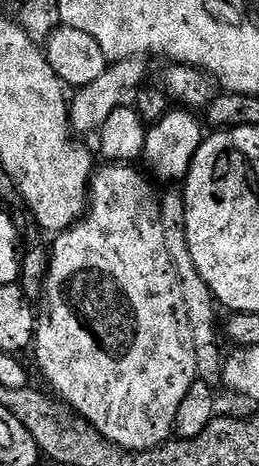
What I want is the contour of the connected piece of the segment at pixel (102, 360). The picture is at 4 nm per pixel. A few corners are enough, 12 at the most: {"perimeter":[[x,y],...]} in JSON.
{"perimeter":[[92,176],[36,323],[51,393],[152,450],[198,380],[158,191]]}

